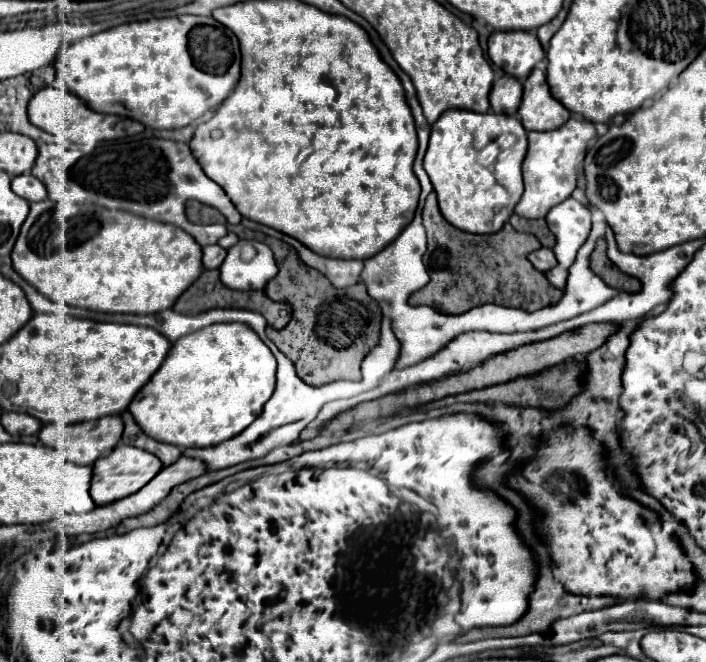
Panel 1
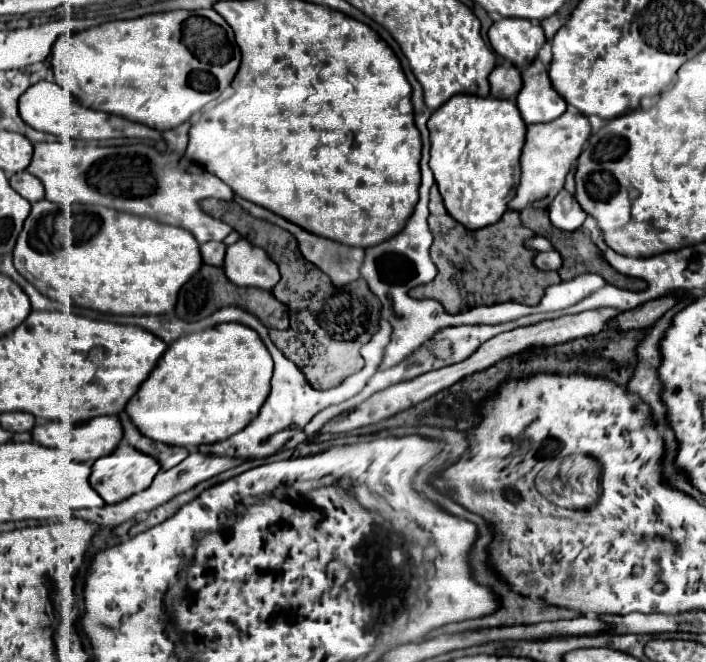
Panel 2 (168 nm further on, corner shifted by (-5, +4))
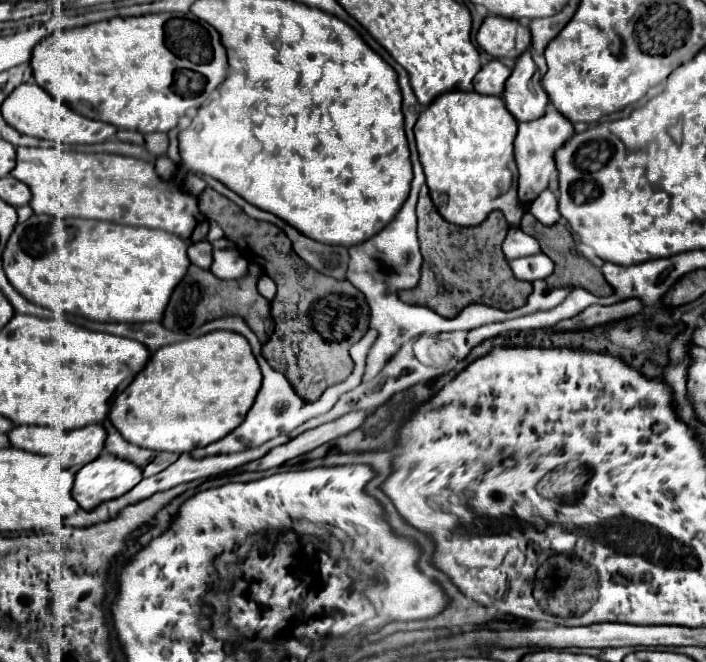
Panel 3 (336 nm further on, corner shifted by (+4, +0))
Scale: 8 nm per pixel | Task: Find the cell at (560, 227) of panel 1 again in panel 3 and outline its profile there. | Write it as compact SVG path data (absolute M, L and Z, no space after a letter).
M544 190L532 204L530 212L544 224L544 226L554 226L560 222L560 212L558 212L558 200L550 190Z

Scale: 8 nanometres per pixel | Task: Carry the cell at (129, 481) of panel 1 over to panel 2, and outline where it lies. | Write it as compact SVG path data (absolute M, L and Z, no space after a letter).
M119 444L119 448L115 448L109 456L103 456L101 460L95 460L89 482L91 482L93 490L107 504L117 504L117 502L145 490L153 482L153 478L159 470L161 468L159 468L157 460L153 460L151 456L145 456L143 452L137 452L135 448L129 448L129 444Z

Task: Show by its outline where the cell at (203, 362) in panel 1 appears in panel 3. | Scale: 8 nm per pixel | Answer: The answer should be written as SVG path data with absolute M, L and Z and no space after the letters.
M216 330L156 350L144 372L140 372L140 376L136 376L136 380L114 400L110 420L128 442L140 444L140 448L182 454L198 446L208 446L238 428L252 408L260 384L262 372L248 340L230 330Z

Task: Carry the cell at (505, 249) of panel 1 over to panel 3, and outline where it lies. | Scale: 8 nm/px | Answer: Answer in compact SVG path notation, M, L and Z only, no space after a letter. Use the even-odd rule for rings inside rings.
M422 186L420 190L416 212L418 212L418 228L420 228L420 250L424 256L422 278L416 288L402 290L400 300L408 304L428 306L444 318L458 316L468 304L474 304L474 302L494 306L500 310L514 310L526 304L532 292L532 284L518 280L512 274L508 260L502 252L502 242L508 232L508 222L504 220L502 212L498 210L492 212L480 226L472 226L472 228L454 226L438 214L426 186ZM470 234L474 236L474 240L470 238ZM452 246L466 248L466 260L458 260L458 254L452 258L452 254L448 254L448 248ZM458 262L464 262L464 264L458 264Z

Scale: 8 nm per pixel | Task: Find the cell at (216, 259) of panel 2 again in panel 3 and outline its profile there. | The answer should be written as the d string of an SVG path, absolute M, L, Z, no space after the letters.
M208 240L190 244L190 248L188 248L188 258L190 258L192 264L208 270L210 264L212 264L212 244L210 244Z

